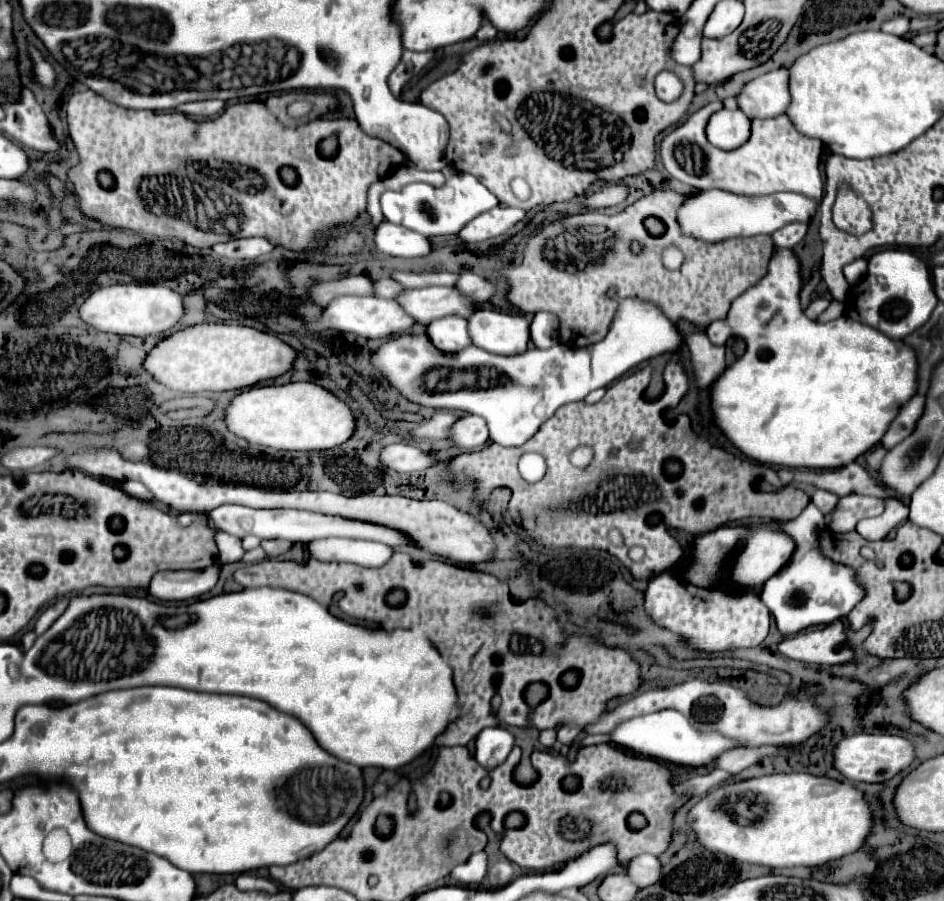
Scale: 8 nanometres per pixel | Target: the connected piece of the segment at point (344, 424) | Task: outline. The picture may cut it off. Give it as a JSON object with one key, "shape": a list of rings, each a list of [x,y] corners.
{"shape":[[[287,383],[249,387],[225,409],[227,429],[247,443],[285,451],[331,449],[341,445],[353,433],[353,415],[335,395],[315,383]]]}

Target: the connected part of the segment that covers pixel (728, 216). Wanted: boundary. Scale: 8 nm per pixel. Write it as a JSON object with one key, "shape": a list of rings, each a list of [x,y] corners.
{"shape":[[[723,189],[697,191],[683,201],[677,211],[677,223],[685,237],[701,239],[705,243],[721,243],[737,237],[771,235],[785,223],[809,221],[817,211],[817,203],[797,193],[773,193],[773,195],[737,195]]]}

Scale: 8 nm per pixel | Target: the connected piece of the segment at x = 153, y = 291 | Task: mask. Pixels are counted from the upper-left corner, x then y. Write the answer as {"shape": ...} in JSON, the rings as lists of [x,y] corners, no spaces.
{"shape":[[[121,283],[95,289],[79,307],[79,319],[97,331],[117,335],[157,335],[171,329],[183,313],[181,295],[157,283]]]}

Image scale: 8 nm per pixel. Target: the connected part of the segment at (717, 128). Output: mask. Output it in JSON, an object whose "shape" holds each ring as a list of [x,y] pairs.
{"shape":[[[721,109],[709,117],[705,133],[707,133],[707,139],[711,145],[731,151],[747,141],[749,123],[751,121],[747,117],[743,117],[743,113],[739,109],[735,109],[735,111]]]}

